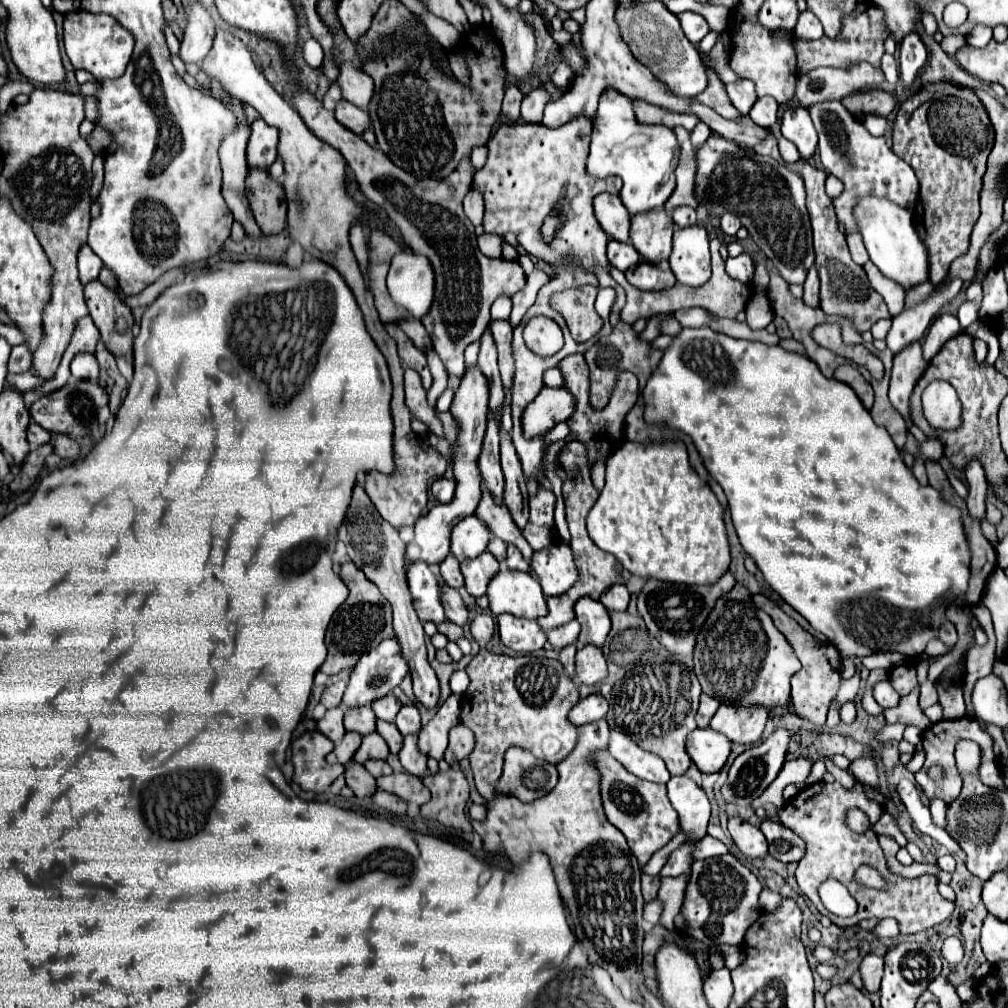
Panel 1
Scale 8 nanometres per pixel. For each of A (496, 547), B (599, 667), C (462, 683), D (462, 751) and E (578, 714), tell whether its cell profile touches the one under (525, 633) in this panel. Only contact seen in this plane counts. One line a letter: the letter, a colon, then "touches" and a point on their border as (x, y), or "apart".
A: apart
B: apart
C: apart
D: apart
E: apart

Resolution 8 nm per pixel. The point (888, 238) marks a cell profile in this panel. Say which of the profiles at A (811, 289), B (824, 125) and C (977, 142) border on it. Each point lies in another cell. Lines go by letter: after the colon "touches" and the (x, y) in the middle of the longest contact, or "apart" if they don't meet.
A: apart
B: touches (876, 196)
C: touches (922, 242)

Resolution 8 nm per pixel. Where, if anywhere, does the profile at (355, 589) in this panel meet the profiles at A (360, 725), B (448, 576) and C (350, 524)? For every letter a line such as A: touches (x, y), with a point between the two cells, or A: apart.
A: apart
B: apart
C: touches (378, 590)

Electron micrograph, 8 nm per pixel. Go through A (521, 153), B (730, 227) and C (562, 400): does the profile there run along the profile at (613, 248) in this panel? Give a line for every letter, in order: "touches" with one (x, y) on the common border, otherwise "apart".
A: touches (606, 253)
B: apart
C: apart

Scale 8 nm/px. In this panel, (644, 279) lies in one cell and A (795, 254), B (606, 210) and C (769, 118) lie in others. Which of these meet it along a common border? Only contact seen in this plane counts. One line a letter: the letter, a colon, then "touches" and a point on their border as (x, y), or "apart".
A: apart
B: apart
C: apart

